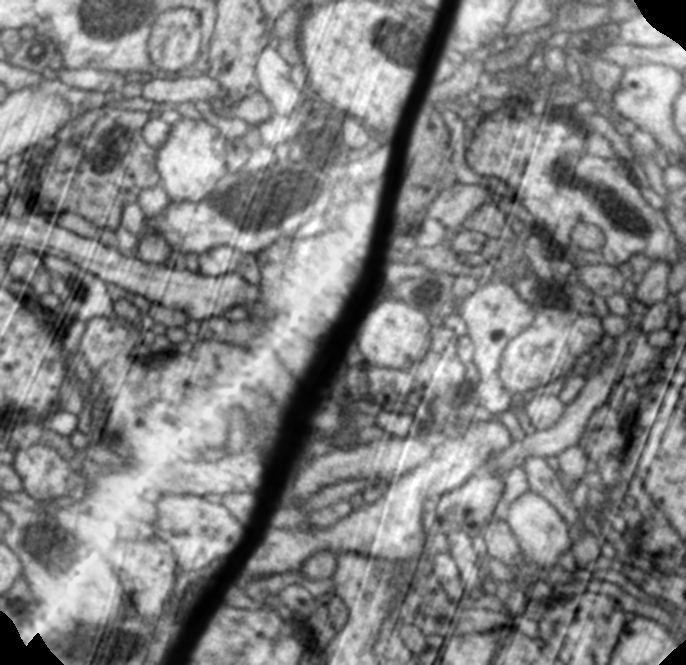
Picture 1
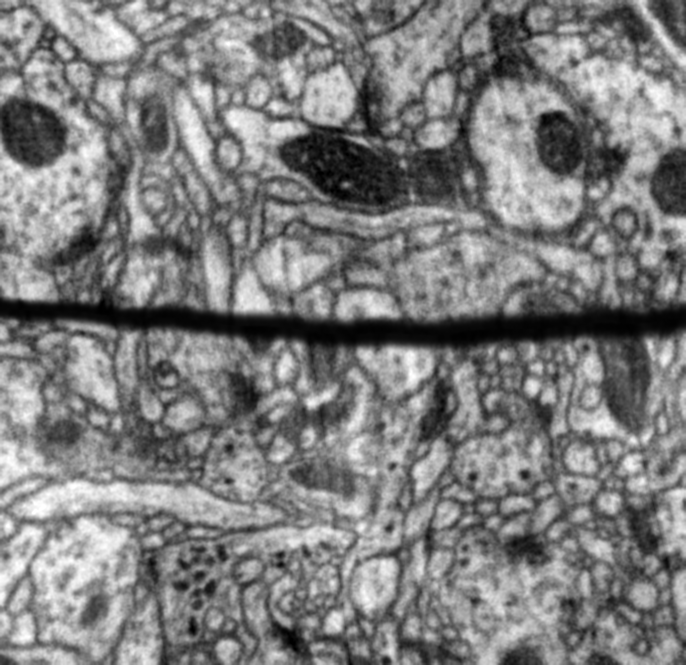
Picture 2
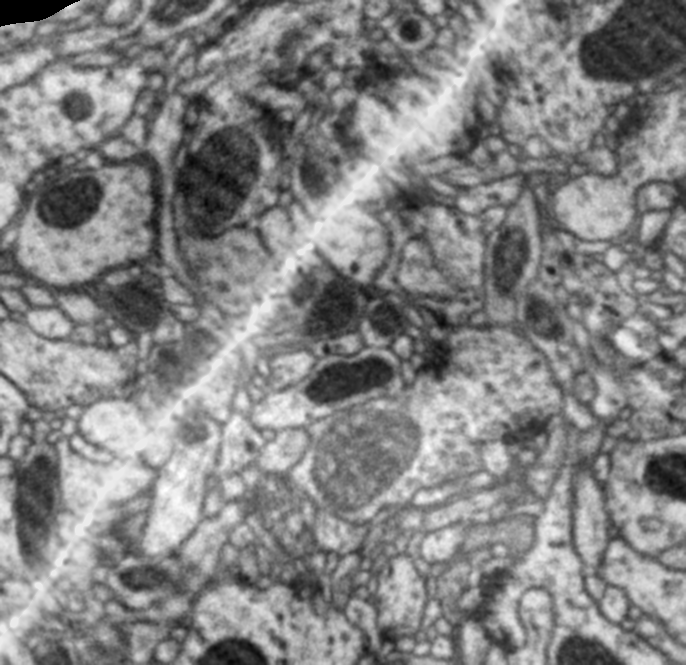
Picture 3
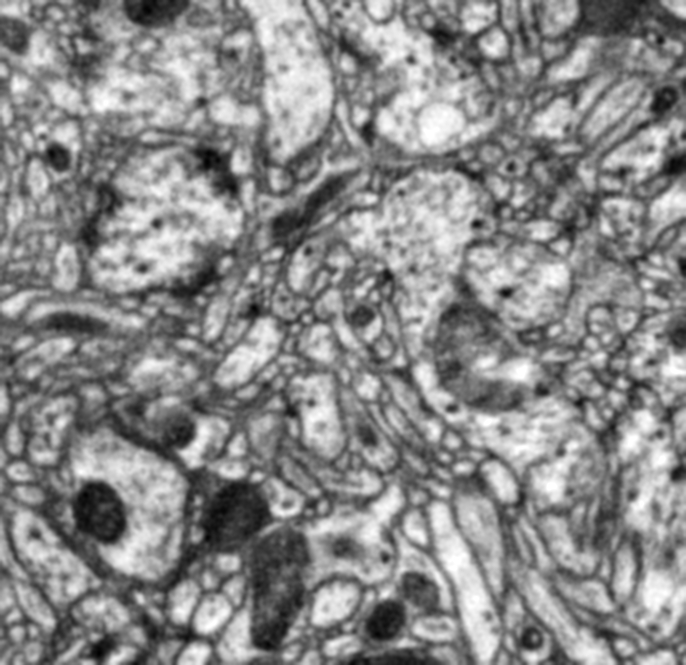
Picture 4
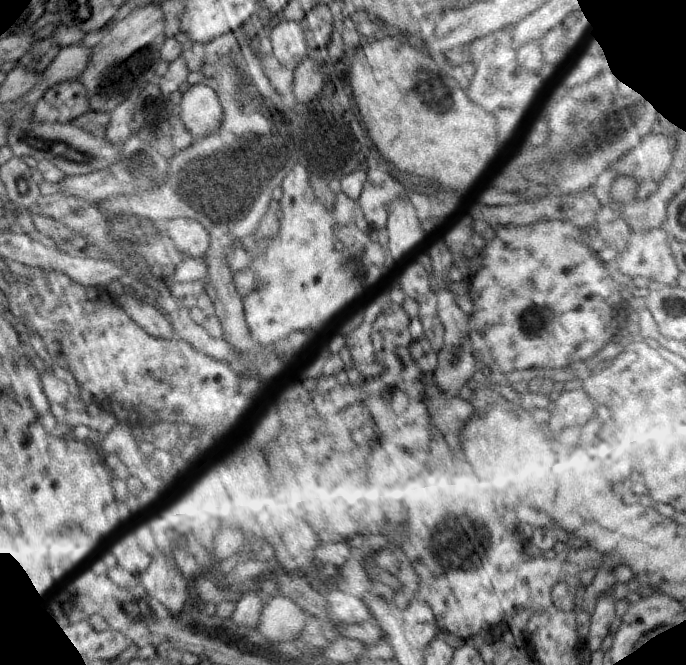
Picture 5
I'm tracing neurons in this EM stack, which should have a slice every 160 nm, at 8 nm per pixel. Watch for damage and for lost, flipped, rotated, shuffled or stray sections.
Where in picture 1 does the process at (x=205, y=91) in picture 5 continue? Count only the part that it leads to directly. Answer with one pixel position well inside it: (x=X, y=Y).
(x=191, y=161)

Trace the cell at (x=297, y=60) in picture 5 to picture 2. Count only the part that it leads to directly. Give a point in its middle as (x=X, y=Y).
(x=439, y=95)

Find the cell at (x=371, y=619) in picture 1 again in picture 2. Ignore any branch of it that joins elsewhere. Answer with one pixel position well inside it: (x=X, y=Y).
(x=140, y=652)

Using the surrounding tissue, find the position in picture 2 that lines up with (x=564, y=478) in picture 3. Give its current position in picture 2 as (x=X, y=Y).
(x=131, y=487)

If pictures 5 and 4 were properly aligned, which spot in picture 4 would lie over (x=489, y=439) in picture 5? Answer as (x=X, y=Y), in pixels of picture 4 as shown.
(x=293, y=153)

